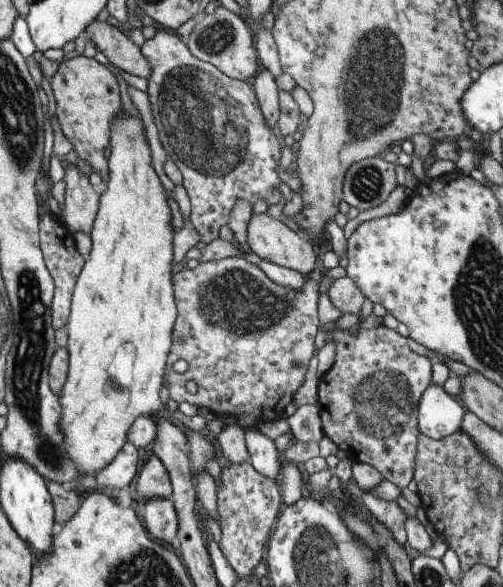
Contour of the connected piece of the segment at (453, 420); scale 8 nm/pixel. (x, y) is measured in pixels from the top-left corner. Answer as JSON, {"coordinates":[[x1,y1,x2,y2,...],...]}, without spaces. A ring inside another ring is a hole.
{"coordinates":[[430,385,417,401,417,425,431,439,447,439,462,427,465,409,441,385]]}

